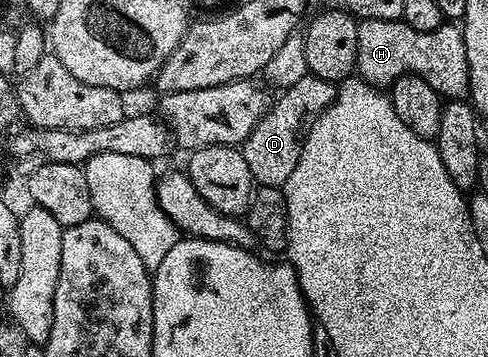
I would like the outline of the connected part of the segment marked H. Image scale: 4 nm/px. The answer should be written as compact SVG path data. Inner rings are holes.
M360 20L358 23L358 54L356 55L356 72L368 84L377 86L390 86L398 78L403 76L417 76L430 86L442 98L464 98L468 91L468 59L466 58L466 42L464 33L455 23L446 22L438 26L438 30L423 32L406 26L403 20Z

